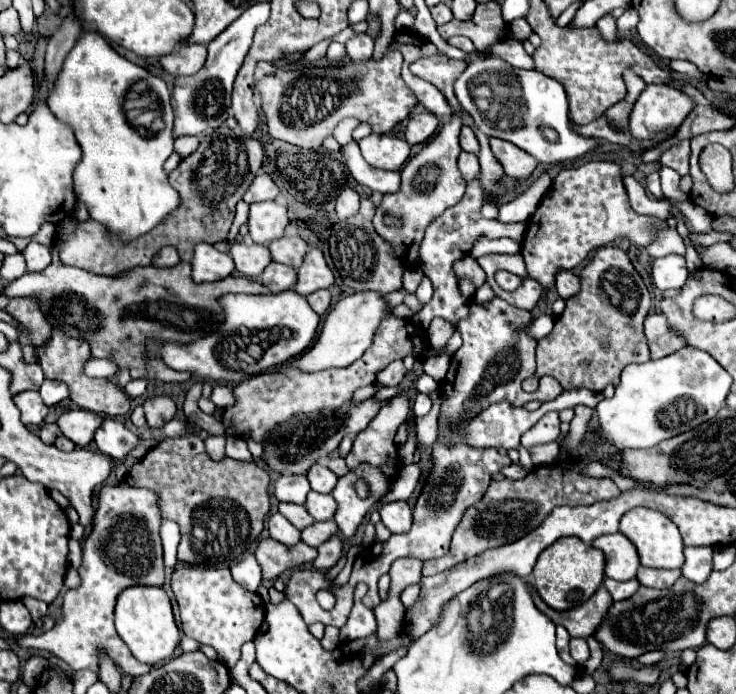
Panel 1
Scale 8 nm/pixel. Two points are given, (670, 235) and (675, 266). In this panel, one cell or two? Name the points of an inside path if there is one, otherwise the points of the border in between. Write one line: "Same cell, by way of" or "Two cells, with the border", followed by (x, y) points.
Two cells, with the border (651, 259), (662, 258), (671, 254), (684, 256)

